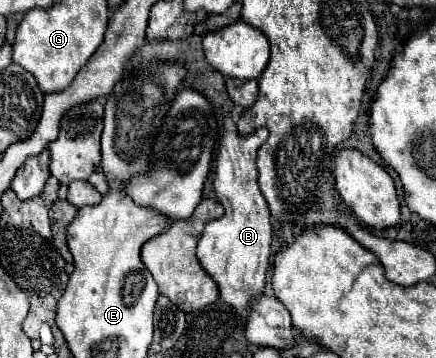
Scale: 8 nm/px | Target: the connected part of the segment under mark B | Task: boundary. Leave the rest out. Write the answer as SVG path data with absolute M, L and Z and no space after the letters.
M231 115L223 119L223 135L215 157L215 179L213 189L217 193L217 201L223 205L223 217L209 221L203 229L203 235L197 245L197 257L205 271L219 285L221 299L235 307L235 311L247 317L249 301L255 295L263 293L265 273L269 269L271 257L271 213L265 197L257 185L257 167L255 157L257 149L267 141L267 129L261 127L249 135L241 135Z

